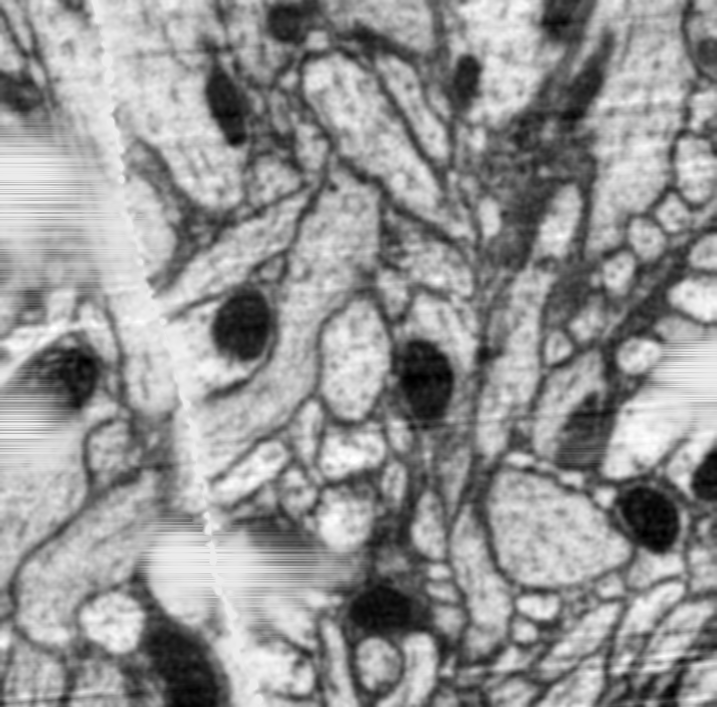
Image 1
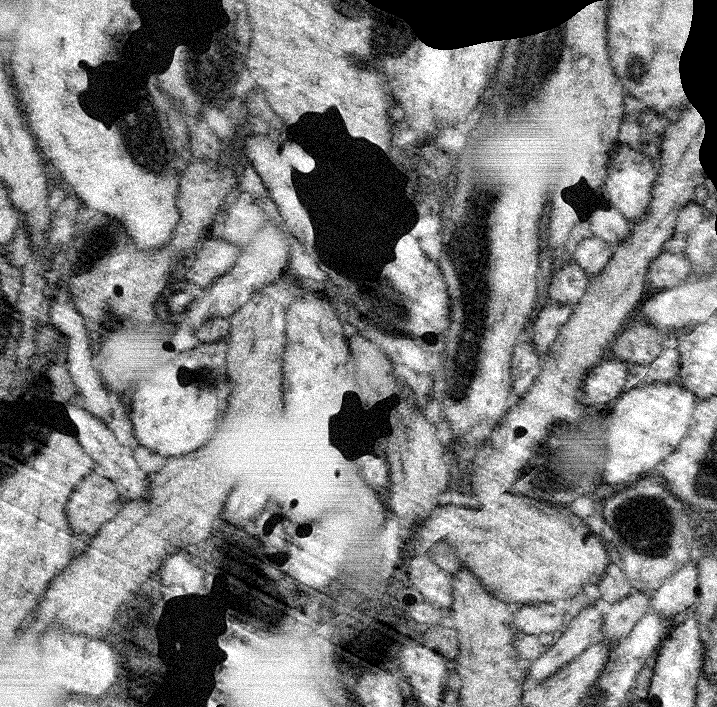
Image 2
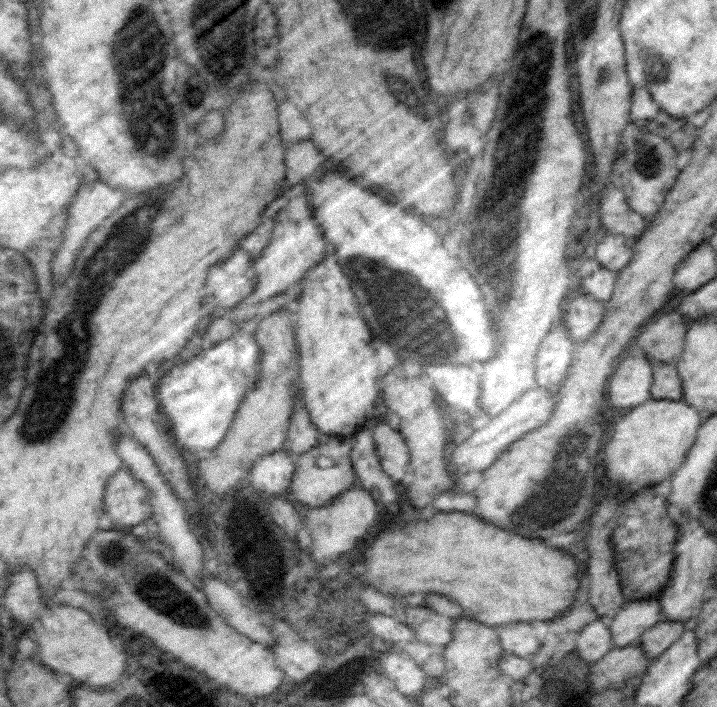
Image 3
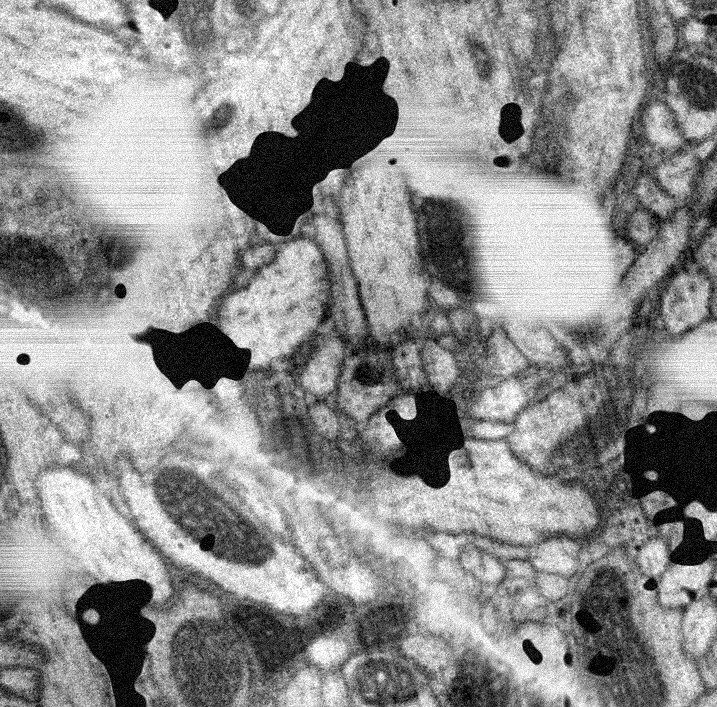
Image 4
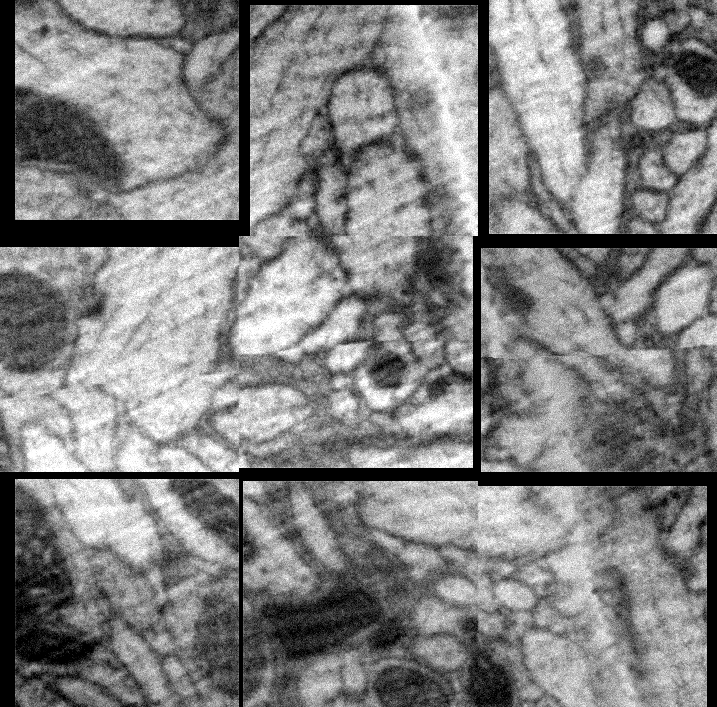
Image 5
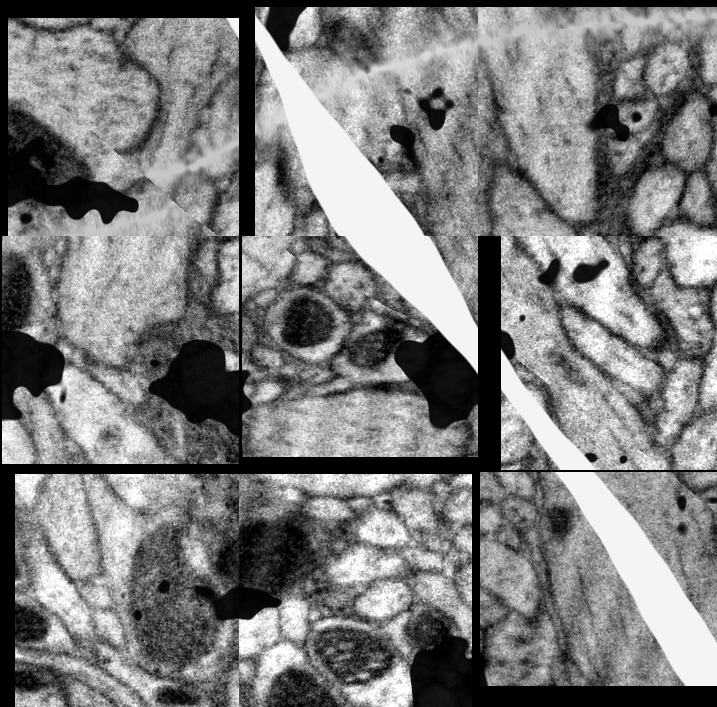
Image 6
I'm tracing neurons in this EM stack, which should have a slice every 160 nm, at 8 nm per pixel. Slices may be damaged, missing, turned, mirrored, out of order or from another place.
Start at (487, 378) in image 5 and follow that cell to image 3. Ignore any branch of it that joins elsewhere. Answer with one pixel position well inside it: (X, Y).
(392, 448)

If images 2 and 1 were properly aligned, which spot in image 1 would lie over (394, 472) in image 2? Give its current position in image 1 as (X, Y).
(429, 417)

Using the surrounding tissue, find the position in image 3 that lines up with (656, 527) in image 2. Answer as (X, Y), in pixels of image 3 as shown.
(648, 561)

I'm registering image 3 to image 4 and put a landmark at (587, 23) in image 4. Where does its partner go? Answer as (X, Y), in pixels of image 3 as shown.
(532, 89)

